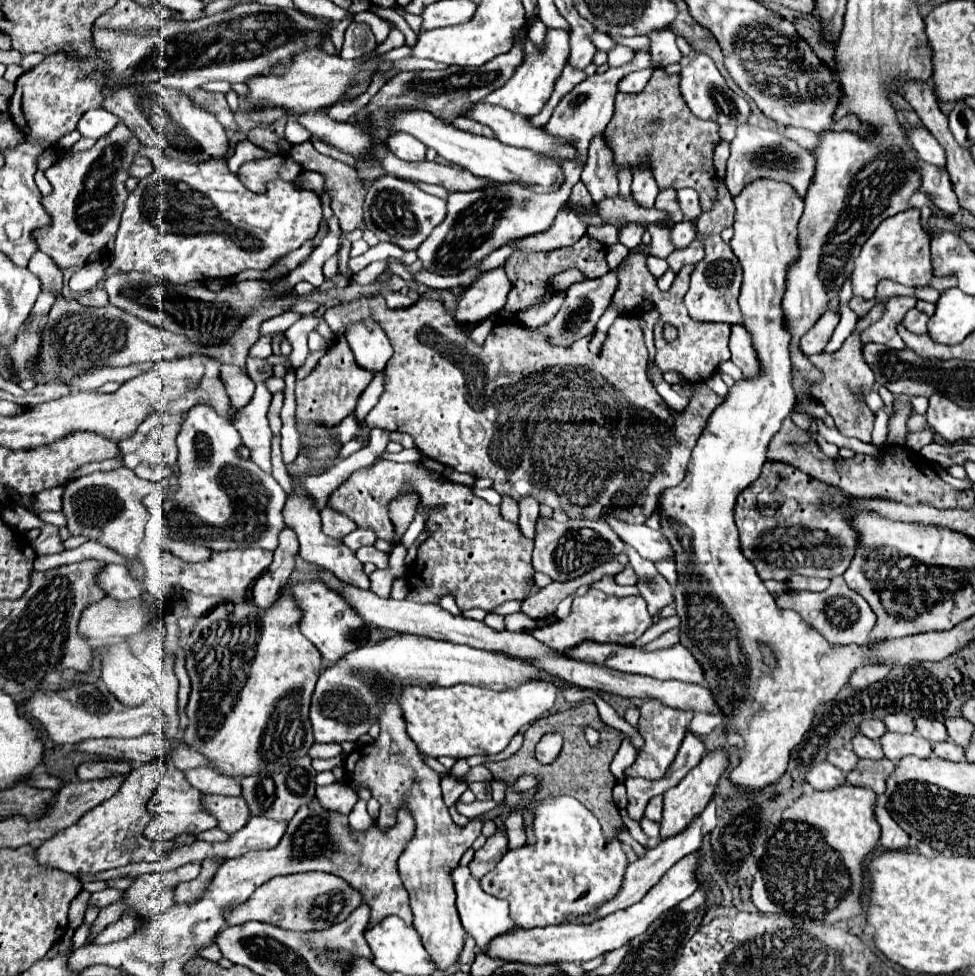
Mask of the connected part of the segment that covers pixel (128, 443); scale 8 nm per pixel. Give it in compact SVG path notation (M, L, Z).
M135 434L133 438L129 438L129 440L123 440L123 442L119 444L121 456L123 456L123 454L129 454L129 452L135 452L143 440L145 440L145 434Z

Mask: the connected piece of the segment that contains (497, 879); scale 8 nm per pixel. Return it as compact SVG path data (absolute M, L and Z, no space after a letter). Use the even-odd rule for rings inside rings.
M547 796L535 808L533 834L537 842L533 846L521 846L507 852L501 862L481 878L481 888L509 902L509 916L519 928L535 928L561 924L567 914L587 914L609 900L623 882L623 872L627 868L627 858L617 838L605 838L601 834L599 820L575 798L571 796Z

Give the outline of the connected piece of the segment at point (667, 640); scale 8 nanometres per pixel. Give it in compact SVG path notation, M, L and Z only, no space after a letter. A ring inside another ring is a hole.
M673 628L673 630L661 634L657 640L649 642L645 648L663 648L663 646L673 646L673 644L679 642L679 634L681 634L681 630L679 630L679 628Z

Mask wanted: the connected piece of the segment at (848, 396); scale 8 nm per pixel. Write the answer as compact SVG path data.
M887 280L885 282L879 282L877 284L877 306L873 306L873 310L869 310L863 318L859 318L853 334L843 342L843 346L837 350L837 352L821 352L821 354L815 354L815 356L809 356L809 360L823 370L825 374L825 380L821 382L821 386L817 384L813 388L813 398L817 402L821 402L827 412L833 416L835 424L837 424L837 430L843 434L843 436L855 436L859 438L861 442L871 442L871 432L873 432L873 420L875 420L875 414L869 412L867 404L865 404L865 392L873 390L875 388L875 378L873 378L873 372L871 368L865 364L863 356L861 356L861 330L865 330L867 326L871 326L873 322L877 322L877 318L881 318L881 302L885 302L885 298L893 298L893 296L915 296L915 288L907 288L907 286L901 286L893 280Z

